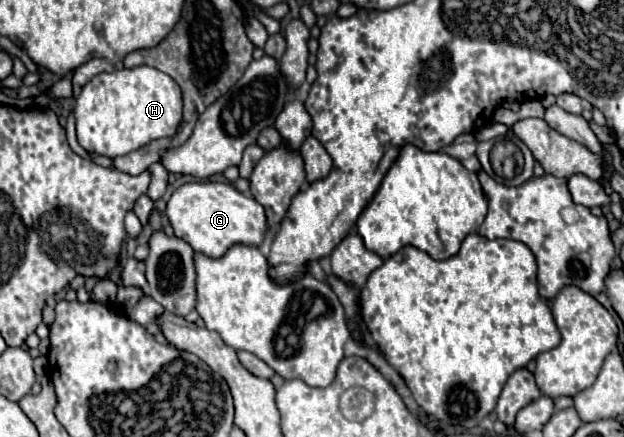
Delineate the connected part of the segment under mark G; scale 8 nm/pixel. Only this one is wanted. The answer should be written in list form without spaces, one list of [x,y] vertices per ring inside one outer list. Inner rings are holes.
[[[189,182],[179,186],[167,202],[165,216],[177,238],[211,258],[221,258],[233,244],[261,246],[267,234],[263,206],[225,182]]]

